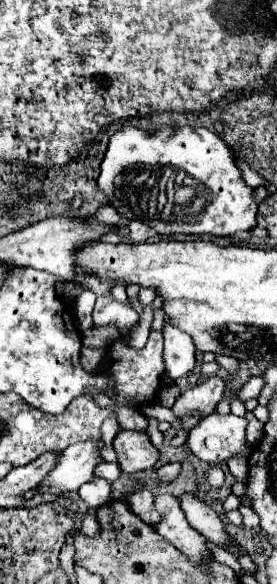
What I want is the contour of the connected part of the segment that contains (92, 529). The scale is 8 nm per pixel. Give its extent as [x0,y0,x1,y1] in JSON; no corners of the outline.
[81,513,98,537]

